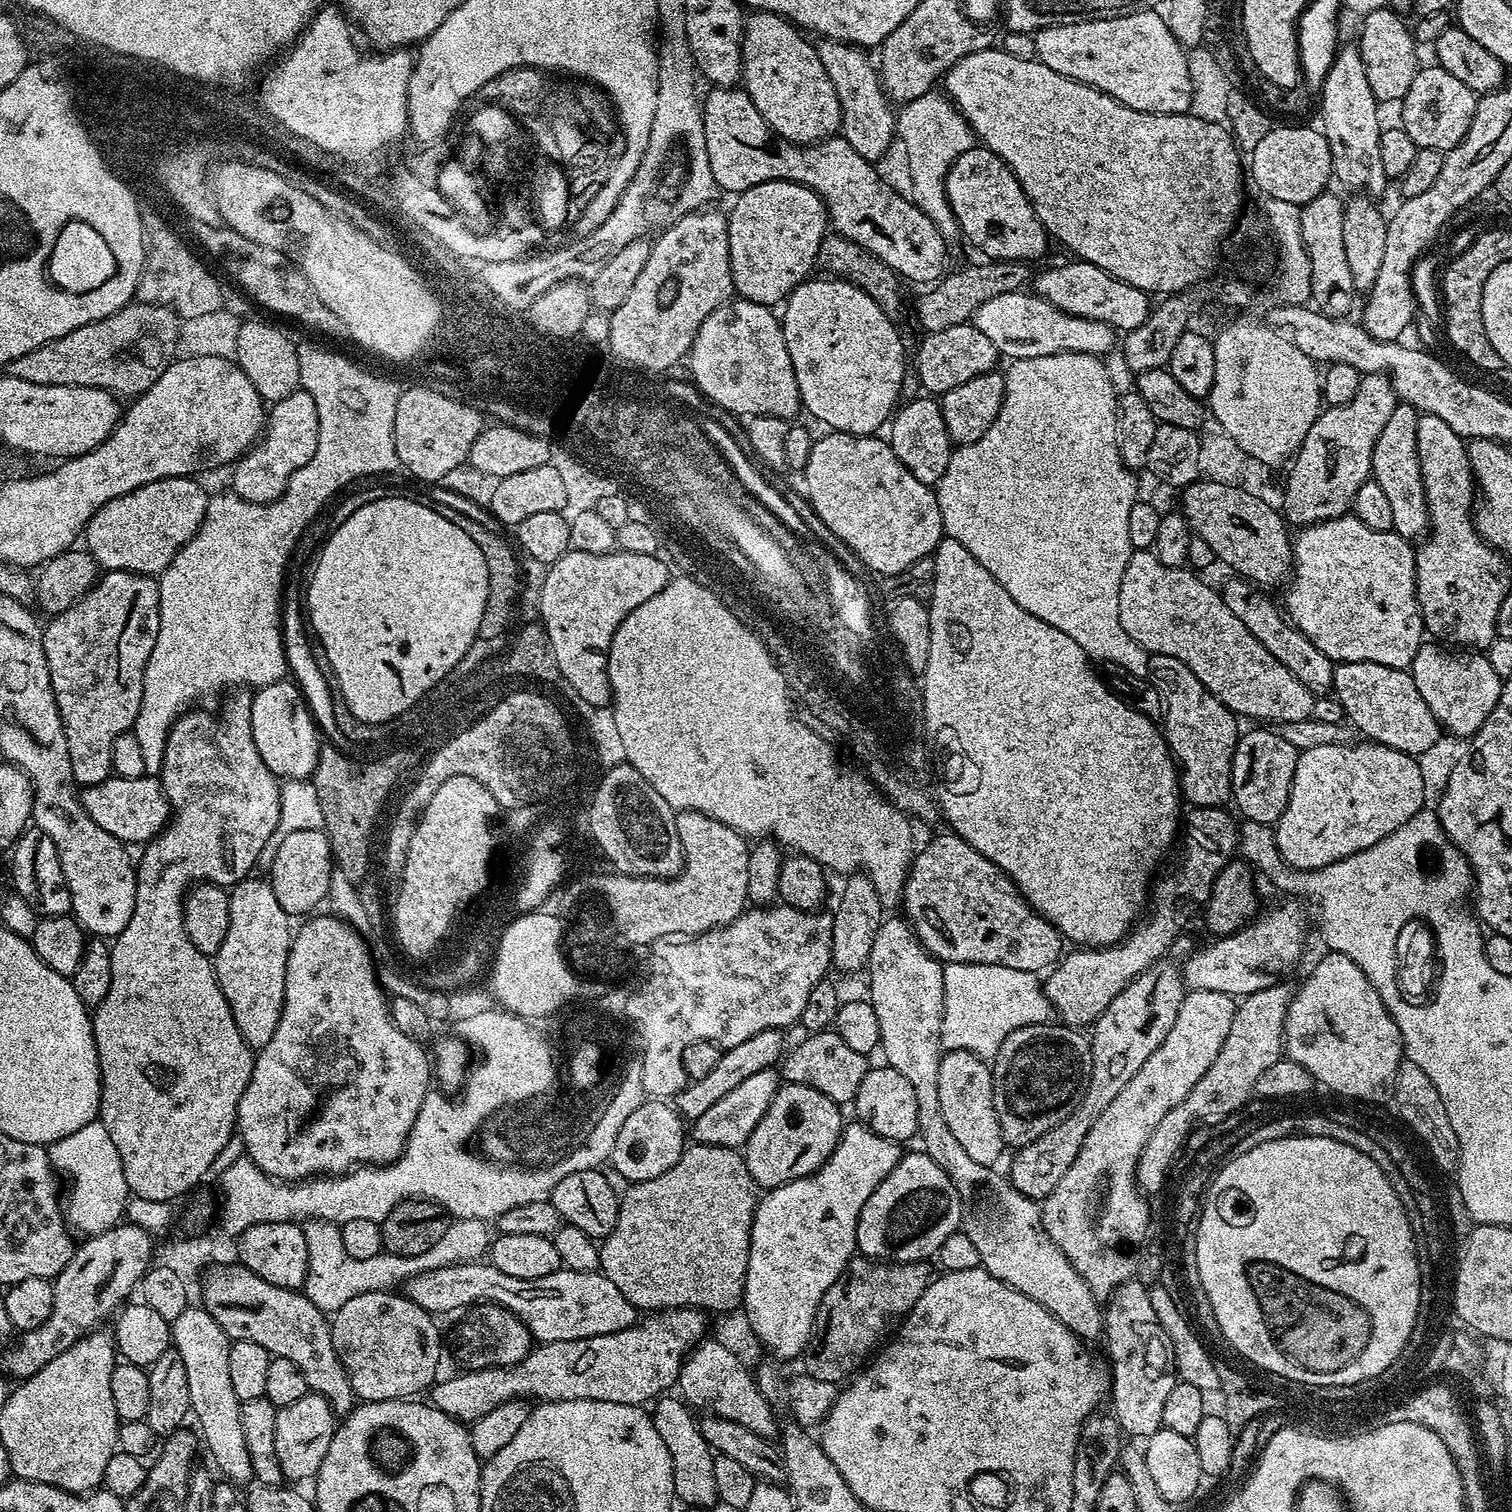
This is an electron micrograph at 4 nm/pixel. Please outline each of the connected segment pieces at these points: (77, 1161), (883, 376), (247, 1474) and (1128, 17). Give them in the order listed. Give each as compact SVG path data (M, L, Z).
M99 1118L74 1130L74 1134L66 1134L66 1138L58 1138L58 1142L47 1145L47 1150L53 1169L68 1179L68 1196L66 1192L62 1211L69 1229L80 1231L81 1237L87 1238L110 1230L125 1219L130 1193L126 1174L122 1174L122 1158L118 1158L110 1130Z
M839 278L803 280L783 301L780 329L786 338L786 350L790 350L790 362L794 366L794 378L798 382L803 411L816 420L829 424L829 429L849 432L851 436L871 436L889 423L898 401L900 387L906 371L904 344L895 328L893 317L885 314L858 286Z
M190 1304L178 1318L170 1321L172 1329L171 1347L182 1358L182 1366L186 1366L186 1390L190 1390L190 1412L200 1423L198 1427L199 1435L202 1437L202 1444L208 1447L208 1452L212 1455L212 1460L216 1463L215 1471L221 1472L225 1481L233 1485L247 1485L253 1479L252 1467L250 1466L250 1450L246 1450L246 1437L242 1435L242 1410L240 1409L240 1399L238 1394L234 1394L234 1386L230 1382L230 1346L226 1330L214 1322L214 1318L209 1312L196 1304Z
M1141 10L1105 20L1077 20L1051 24L1049 28L1042 28L1035 33L1034 39L1035 59L1066 78L1088 84L1099 92L1104 92L1119 104L1130 106L1130 110L1158 114L1178 114L1189 111L1192 82L1190 70L1187 69L1186 50L1176 41L1174 34L1168 29L1168 23L1164 21L1159 11L1156 13L1156 10Z

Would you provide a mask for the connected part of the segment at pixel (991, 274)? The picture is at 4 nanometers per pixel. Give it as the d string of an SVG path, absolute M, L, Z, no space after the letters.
M993 260L983 263L960 268L957 272L949 271L925 291L929 292L916 304L916 320L924 327L925 333L967 324L971 321L974 310L982 306L982 302L998 298L998 294L1021 291L1029 283L1030 271L1028 272L1027 263L1018 260Z

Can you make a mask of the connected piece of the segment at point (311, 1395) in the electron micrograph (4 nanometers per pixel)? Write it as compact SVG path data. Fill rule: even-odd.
M311 1390L298 1398L298 1402L290 1402L290 1406L277 1411L274 1422L274 1450L278 1450L278 1462L282 1466L285 1481L311 1481L319 1473L322 1460L326 1458L326 1450L330 1450L337 1423L338 1417L330 1402L326 1402L324 1396Z

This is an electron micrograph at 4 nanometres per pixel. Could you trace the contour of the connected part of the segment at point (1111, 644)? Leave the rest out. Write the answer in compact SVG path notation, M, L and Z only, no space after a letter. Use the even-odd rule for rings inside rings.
M1059 352L1058 354L1046 354L1042 358L1026 358L1025 360L1012 360L1009 368L1004 372L1004 397L1002 406L998 410L998 418L990 422L990 430L978 438L978 442L961 444L955 449L946 466L946 474L934 486L938 506L942 510L942 522L944 523L944 534L947 539L962 542L994 578L1034 618L1042 618L1050 626L1058 626L1062 634L1074 638L1078 646L1093 661L1104 664L1117 664L1135 676L1147 677L1149 653L1143 651L1122 630L1122 622L1118 618L1118 590L1122 582L1122 574L1126 570L1126 562L1130 562L1133 554L1130 542L1130 506L1134 506L1138 499L1136 493L1136 480L1133 469L1124 464L1120 457L1119 442L1116 440L1115 412L1118 397L1118 389L1112 385L1112 376L1108 373L1105 361L1099 356L1082 354L1081 352Z

